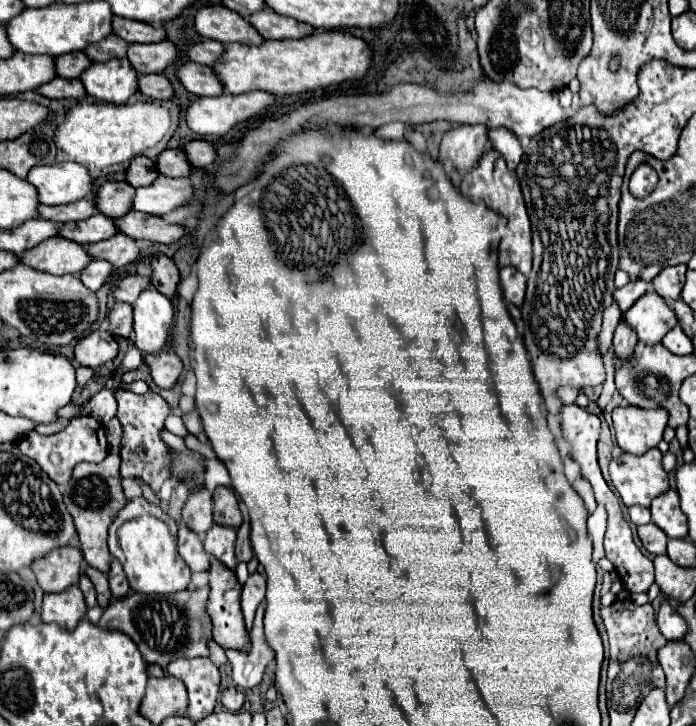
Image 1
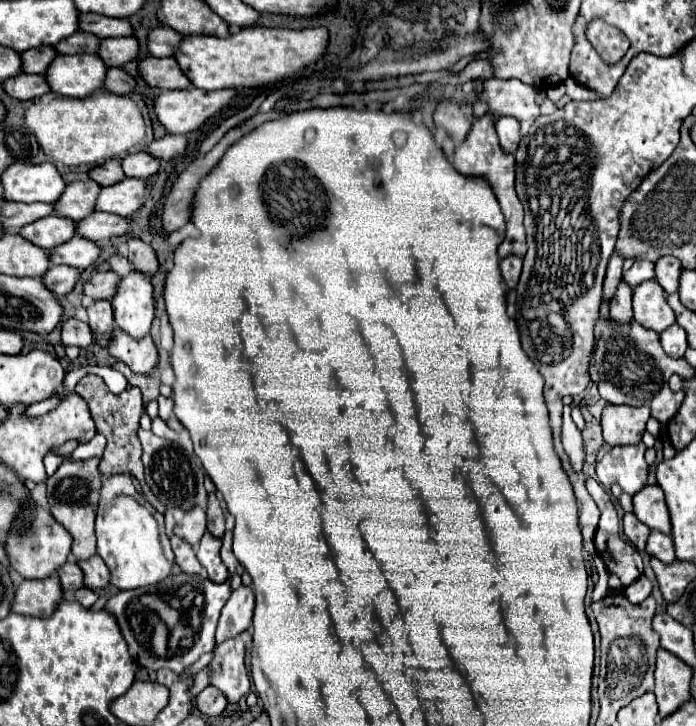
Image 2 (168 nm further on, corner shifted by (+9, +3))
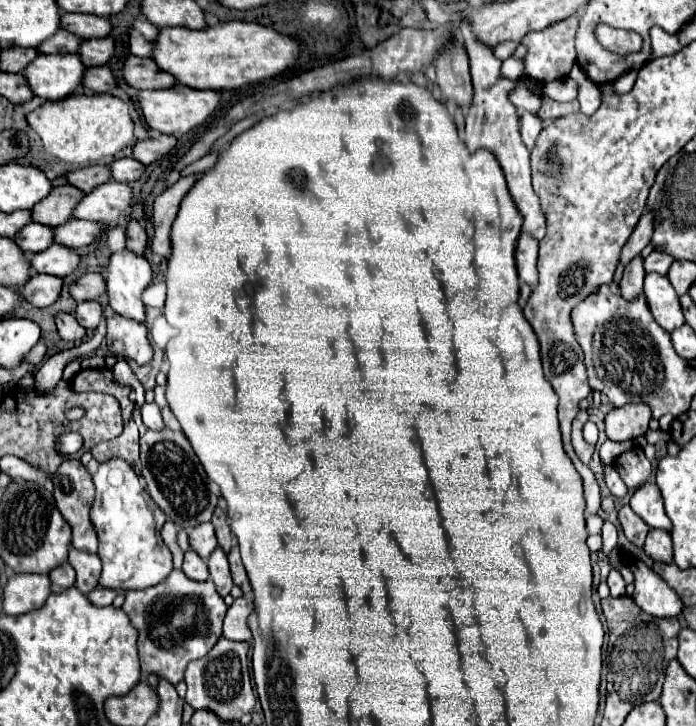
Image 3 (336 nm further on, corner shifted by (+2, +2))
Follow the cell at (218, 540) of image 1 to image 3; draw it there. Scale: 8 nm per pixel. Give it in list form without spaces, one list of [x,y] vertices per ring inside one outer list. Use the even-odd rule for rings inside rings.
[[[216,547],[208,559],[208,569],[210,569],[210,577],[216,583],[216,589],[222,597],[226,597],[232,589],[232,575],[230,575],[230,567],[228,567],[228,557],[226,553]]]

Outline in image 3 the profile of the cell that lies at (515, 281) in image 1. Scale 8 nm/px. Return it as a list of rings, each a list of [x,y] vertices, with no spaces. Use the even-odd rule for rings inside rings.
[[[522,233],[518,239],[514,257],[516,257],[516,267],[518,267],[518,277],[530,287],[536,287],[536,283],[538,283],[536,255],[538,255],[538,241],[534,237]]]

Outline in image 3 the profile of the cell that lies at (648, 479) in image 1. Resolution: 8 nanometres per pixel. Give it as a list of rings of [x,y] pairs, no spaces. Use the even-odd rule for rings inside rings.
[[[634,447],[626,453],[622,453],[620,457],[616,457],[616,461],[612,463],[612,467],[618,471],[618,475],[622,477],[622,481],[628,485],[628,489],[638,489],[640,485],[646,483],[646,479],[652,473],[652,465],[646,459],[642,447]]]

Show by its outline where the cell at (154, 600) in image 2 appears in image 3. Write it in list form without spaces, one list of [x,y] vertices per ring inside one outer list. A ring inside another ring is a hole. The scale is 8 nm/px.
[[[172,571],[166,581],[142,589],[128,591],[122,605],[138,631],[138,653],[144,673],[154,673],[168,679],[172,685],[184,679],[186,665],[202,659],[214,643],[222,637],[222,621],[228,611],[222,595],[218,595],[214,581],[192,581],[182,571]],[[190,603],[190,605],[188,605]]]

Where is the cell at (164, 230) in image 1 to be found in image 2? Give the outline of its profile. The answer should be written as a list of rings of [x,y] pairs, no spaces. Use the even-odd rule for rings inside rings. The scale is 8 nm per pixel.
[[[93,212],[75,224],[75,234],[97,242],[97,240],[129,234],[129,224],[127,224],[127,218],[119,218],[115,214]]]

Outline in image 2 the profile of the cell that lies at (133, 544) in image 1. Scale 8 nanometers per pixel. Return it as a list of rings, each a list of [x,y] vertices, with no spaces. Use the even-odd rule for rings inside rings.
[[[113,474],[103,480],[95,530],[97,554],[103,558],[111,572],[111,584],[119,590],[151,586],[171,574],[175,557],[170,539],[164,534],[164,515],[157,512],[147,499],[137,492],[131,476]]]

